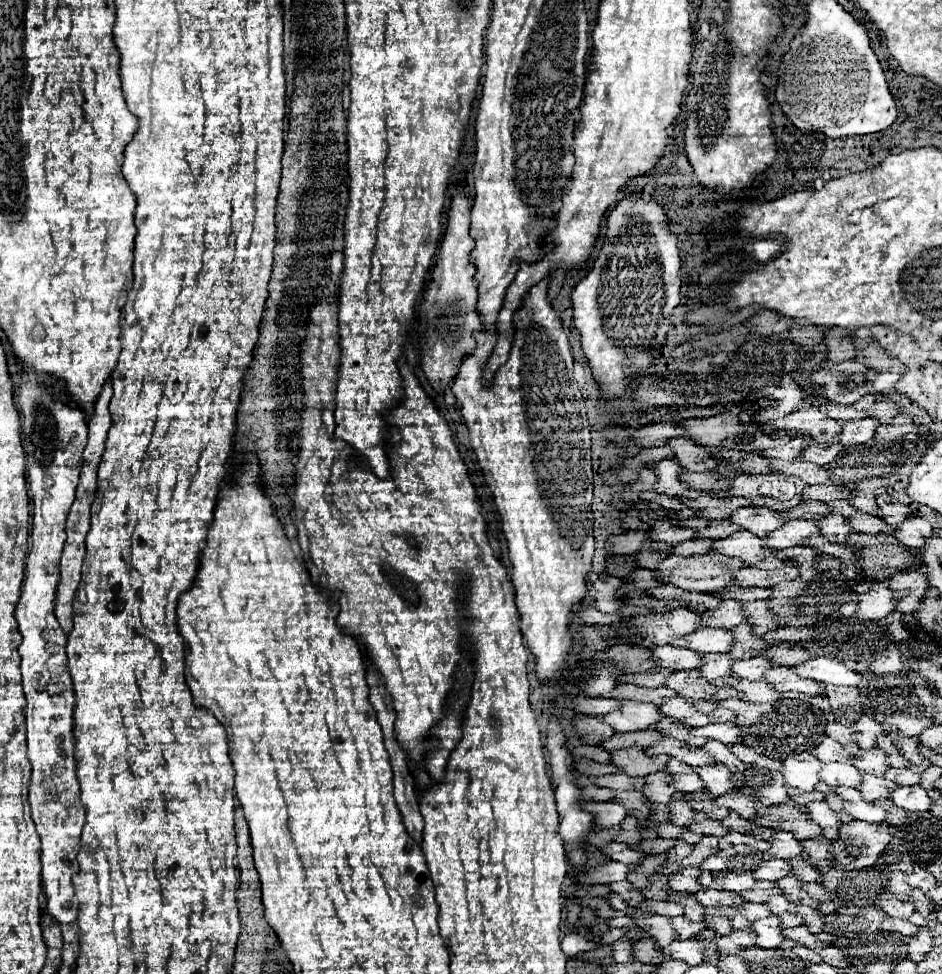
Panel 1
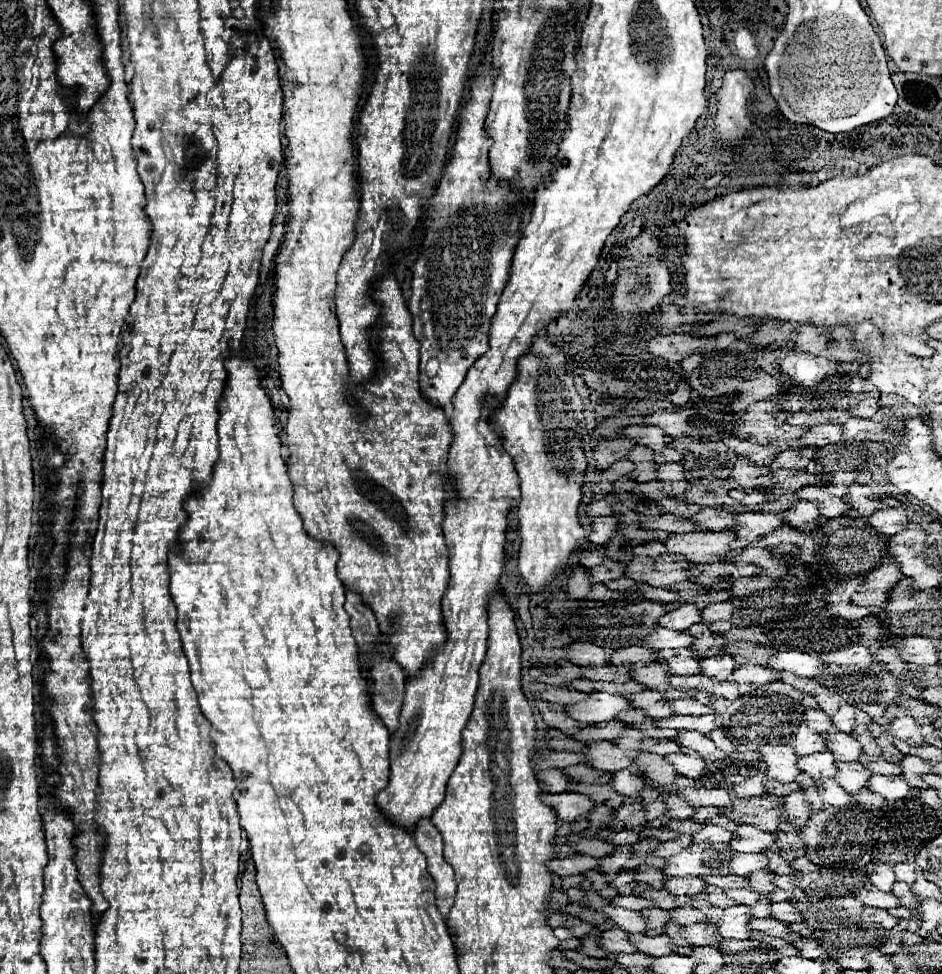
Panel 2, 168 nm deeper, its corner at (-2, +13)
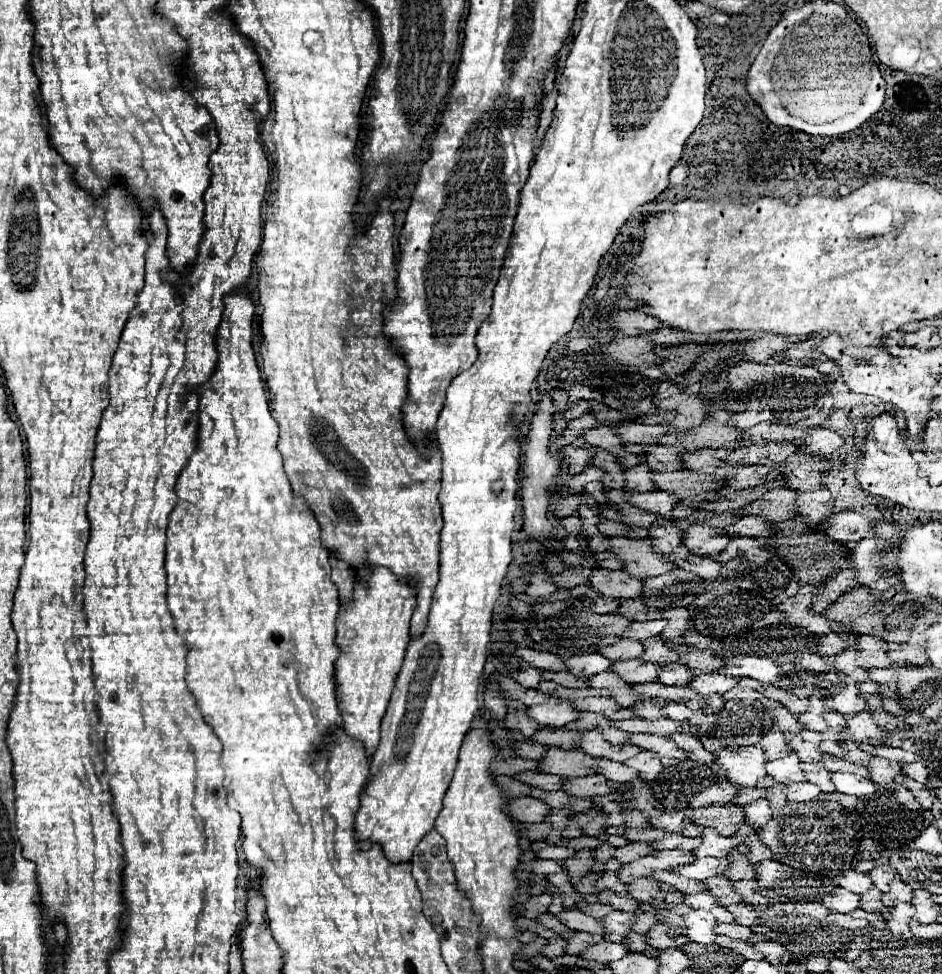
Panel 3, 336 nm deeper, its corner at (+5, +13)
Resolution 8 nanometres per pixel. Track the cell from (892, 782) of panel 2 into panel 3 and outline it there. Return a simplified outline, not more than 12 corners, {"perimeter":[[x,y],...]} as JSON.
{"perimeter":[[834,774],[836,792],[874,796],[880,788],[858,774]]}

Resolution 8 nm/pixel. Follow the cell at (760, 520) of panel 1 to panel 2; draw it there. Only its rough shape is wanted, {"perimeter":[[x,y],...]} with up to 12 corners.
{"perimeter":[[703,508],[689,520],[697,532],[719,532],[733,526],[733,514]]}

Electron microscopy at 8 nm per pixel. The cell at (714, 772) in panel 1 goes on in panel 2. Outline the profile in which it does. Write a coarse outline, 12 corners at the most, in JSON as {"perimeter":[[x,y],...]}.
{"perimeter":[[689,750],[665,756],[681,776],[699,778],[705,760]]}

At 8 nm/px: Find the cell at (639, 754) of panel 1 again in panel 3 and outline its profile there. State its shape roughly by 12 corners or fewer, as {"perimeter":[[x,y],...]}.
{"perimeter":[[550,748],[538,770],[576,778],[594,774],[600,758],[582,748]]}

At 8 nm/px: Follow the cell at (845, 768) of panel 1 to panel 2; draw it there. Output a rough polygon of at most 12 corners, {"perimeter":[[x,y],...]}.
{"perimeter":[[829,752],[801,756],[797,768],[815,780],[837,772]]}

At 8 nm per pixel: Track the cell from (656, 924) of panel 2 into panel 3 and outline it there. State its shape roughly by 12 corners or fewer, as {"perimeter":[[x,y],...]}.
{"perimeter":[[610,912],[604,926],[610,934],[628,936],[636,922],[632,912]]}

